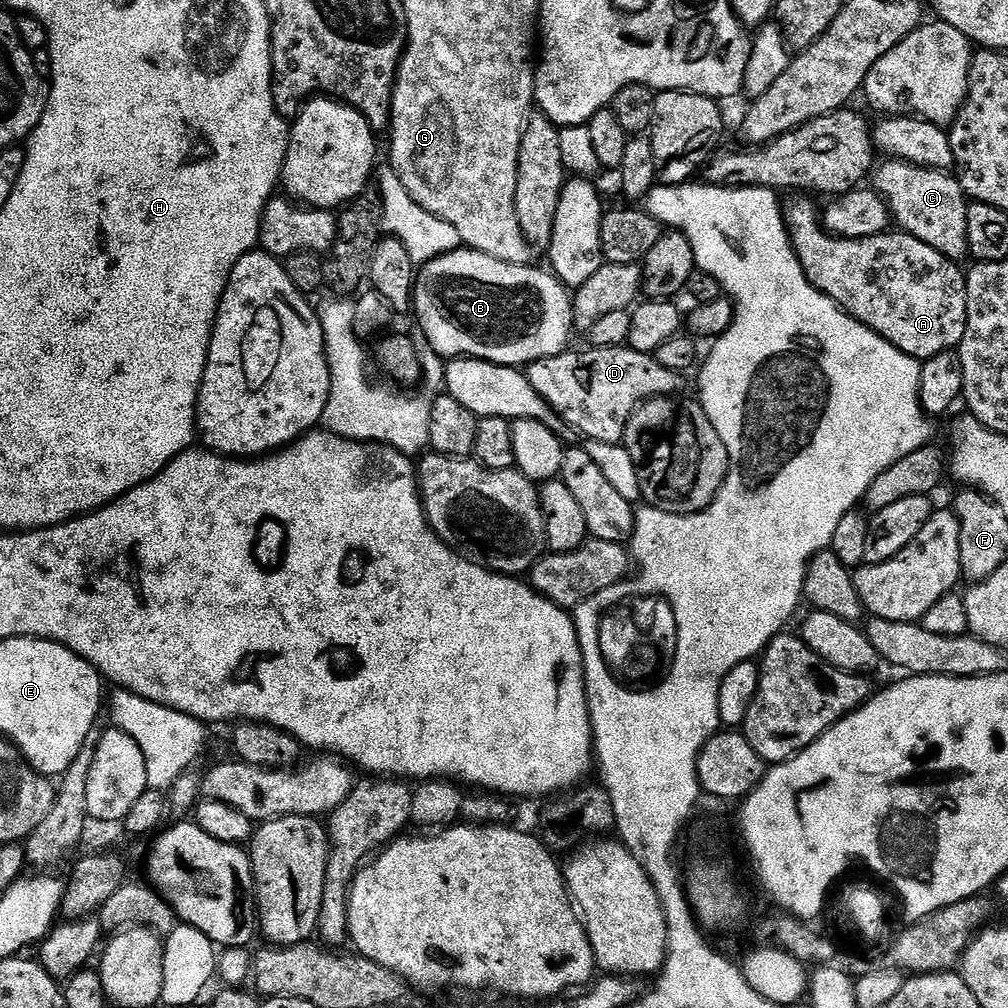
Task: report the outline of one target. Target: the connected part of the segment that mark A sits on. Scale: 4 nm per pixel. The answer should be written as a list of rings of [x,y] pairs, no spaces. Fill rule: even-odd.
[[[796,198],[786,208],[786,227],[792,242],[792,249],[800,259],[806,278],[822,294],[849,312],[858,322],[872,328],[890,346],[898,346],[902,354],[918,361],[929,360],[943,352],[959,349],[966,334],[968,311],[966,310],[965,273],[960,272],[961,265],[955,260],[947,260],[934,246],[926,246],[918,238],[903,230],[889,230],[880,236],[871,236],[861,240],[843,240],[824,230],[818,219],[818,208],[811,204],[811,199]]]

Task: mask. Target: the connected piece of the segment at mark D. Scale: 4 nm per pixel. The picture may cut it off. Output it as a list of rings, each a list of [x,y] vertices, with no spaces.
[[[627,346],[623,348],[594,348],[588,352],[569,350],[558,356],[545,360],[536,360],[527,365],[526,375],[530,386],[548,403],[565,425],[577,428],[589,441],[598,443],[620,444],[624,439],[624,431],[633,412],[646,400],[672,398],[680,388],[681,373],[666,370],[657,362],[655,355],[639,352]]]

